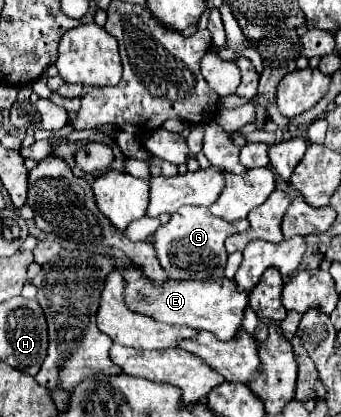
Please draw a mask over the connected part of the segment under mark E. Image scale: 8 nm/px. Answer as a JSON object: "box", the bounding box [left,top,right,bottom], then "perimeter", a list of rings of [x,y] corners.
{"box":[123,263,249,341],"perimeter":[[[129,263],[123,271],[125,279],[125,301],[127,305],[143,315],[171,325],[187,325],[193,329],[205,329],[221,341],[229,341],[237,335],[243,321],[243,309],[249,303],[247,293],[239,293],[235,281],[231,279],[209,279],[209,281],[175,281],[167,279],[157,283],[141,271],[139,265]]]}

